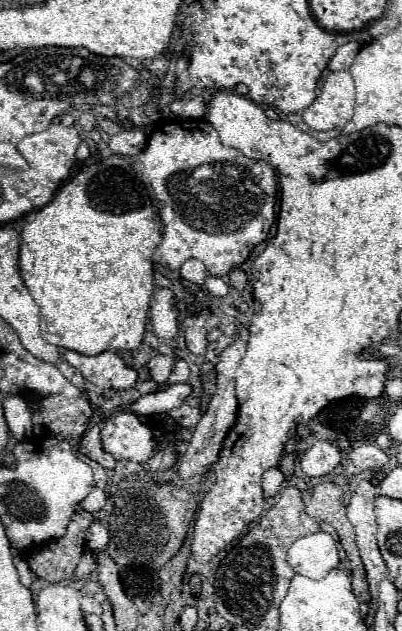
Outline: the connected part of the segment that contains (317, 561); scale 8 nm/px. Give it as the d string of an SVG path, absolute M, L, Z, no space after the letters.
M318 531L292 543L288 563L296 573L310 579L320 579L330 569L338 567L338 547L328 533Z

